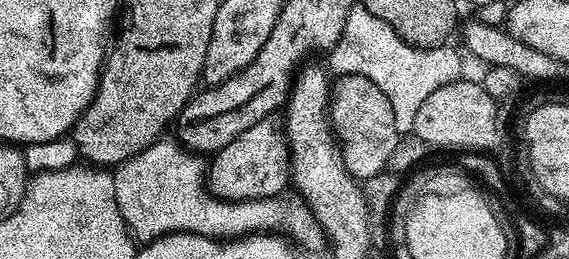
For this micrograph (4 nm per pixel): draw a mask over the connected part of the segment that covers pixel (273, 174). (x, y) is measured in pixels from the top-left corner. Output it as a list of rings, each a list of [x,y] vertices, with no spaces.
[[[279,114],[262,117],[258,125],[250,125],[246,133],[238,133],[230,145],[215,152],[211,159],[207,164],[207,189],[217,199],[274,197],[290,183],[290,152],[285,120]]]

